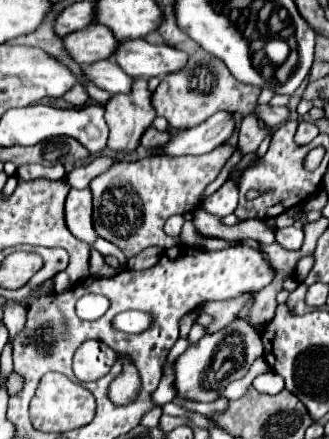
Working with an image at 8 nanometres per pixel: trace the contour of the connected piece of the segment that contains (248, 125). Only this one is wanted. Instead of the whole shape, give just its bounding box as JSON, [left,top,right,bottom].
[238,114,271,154]

